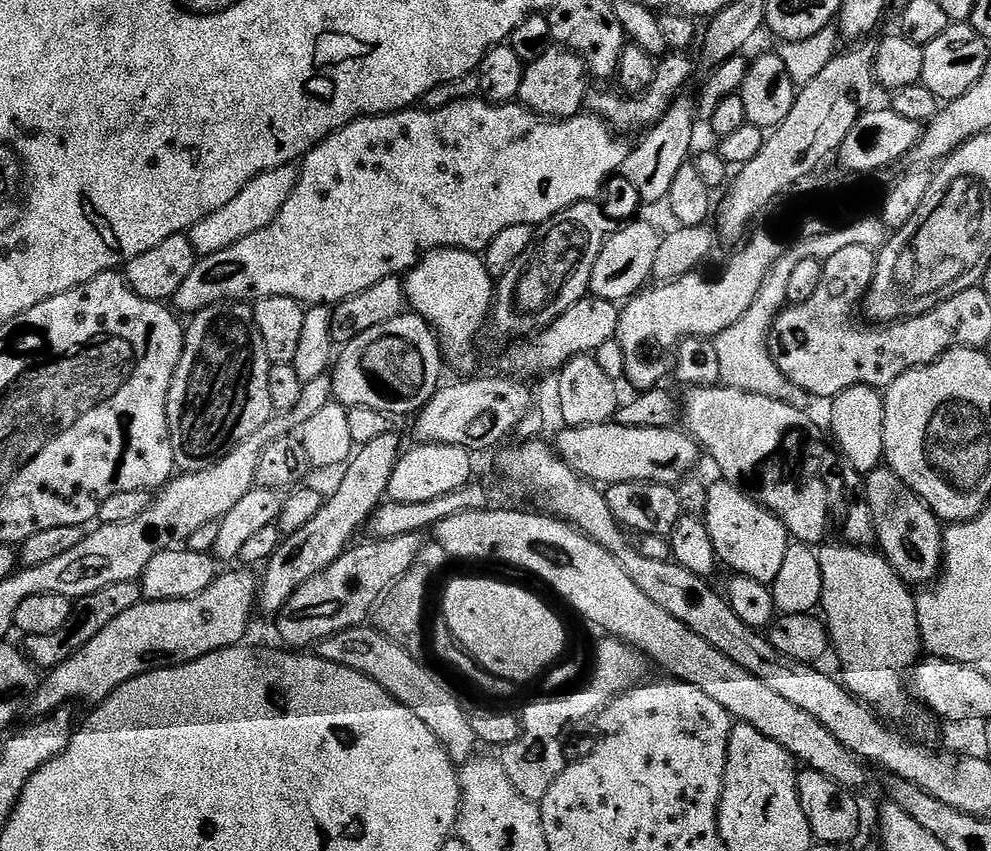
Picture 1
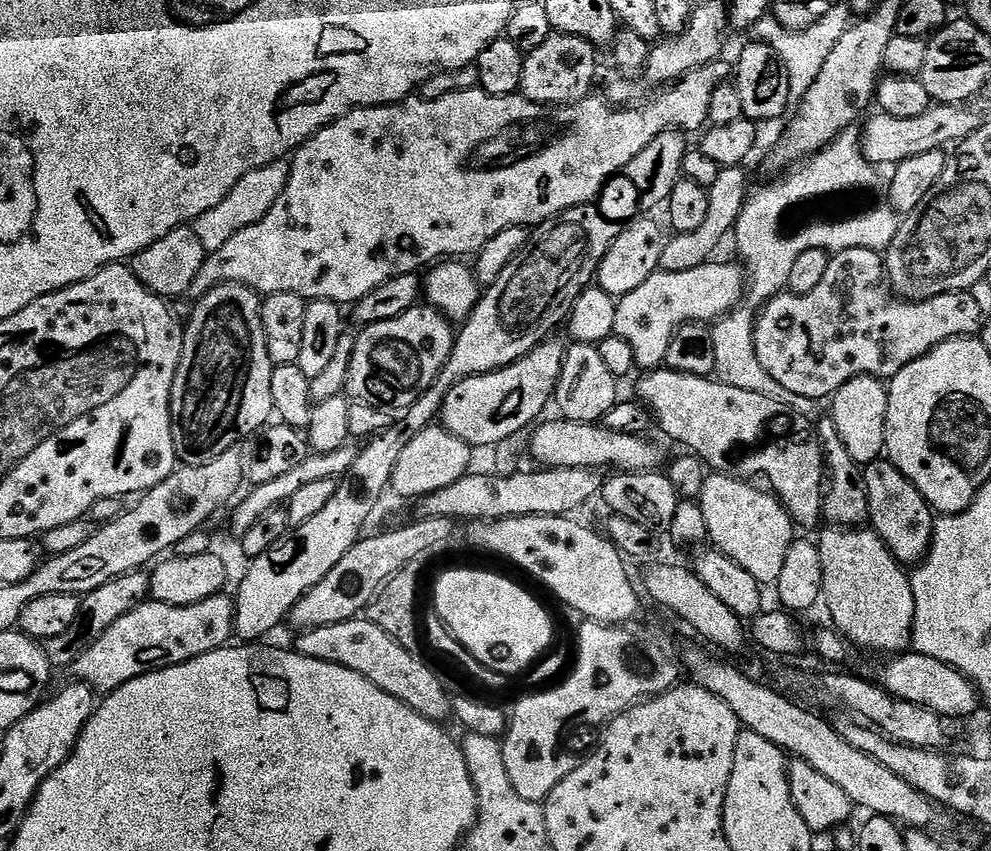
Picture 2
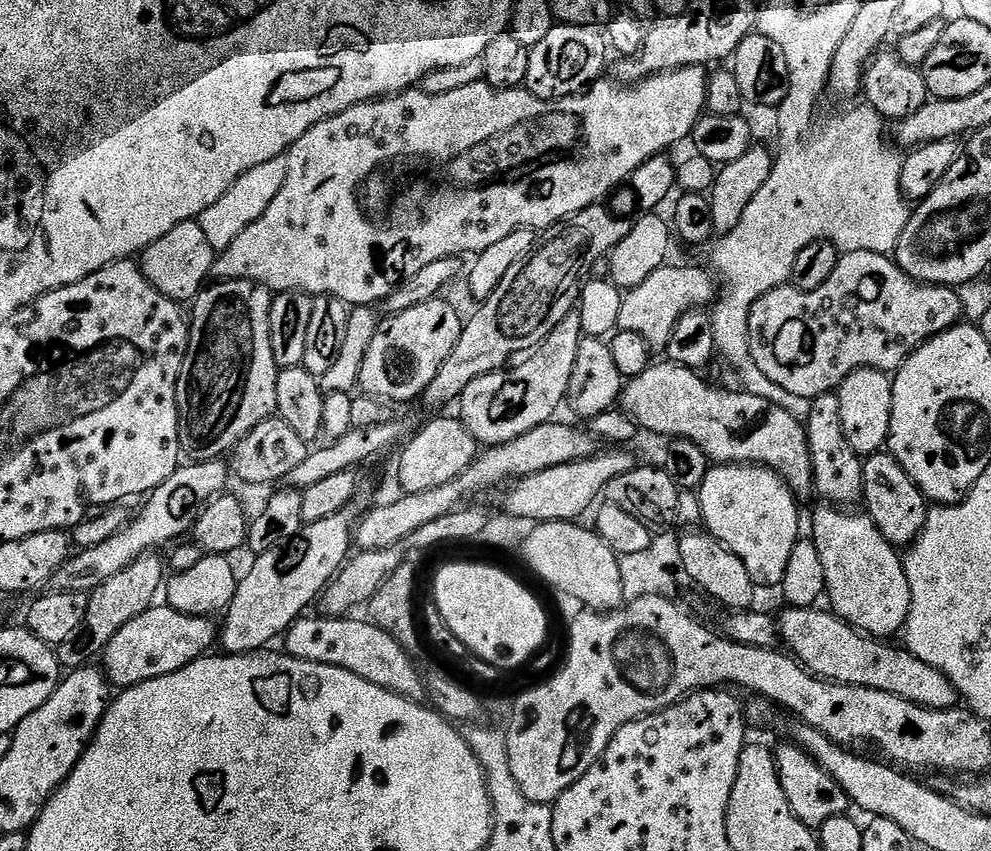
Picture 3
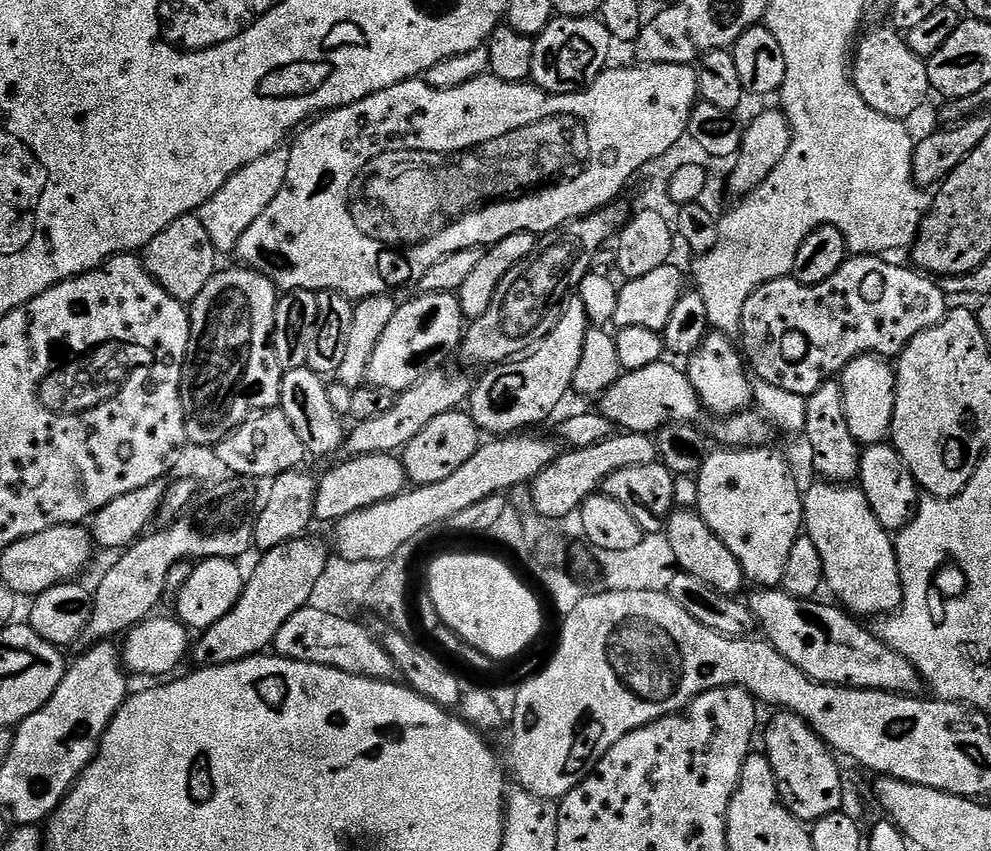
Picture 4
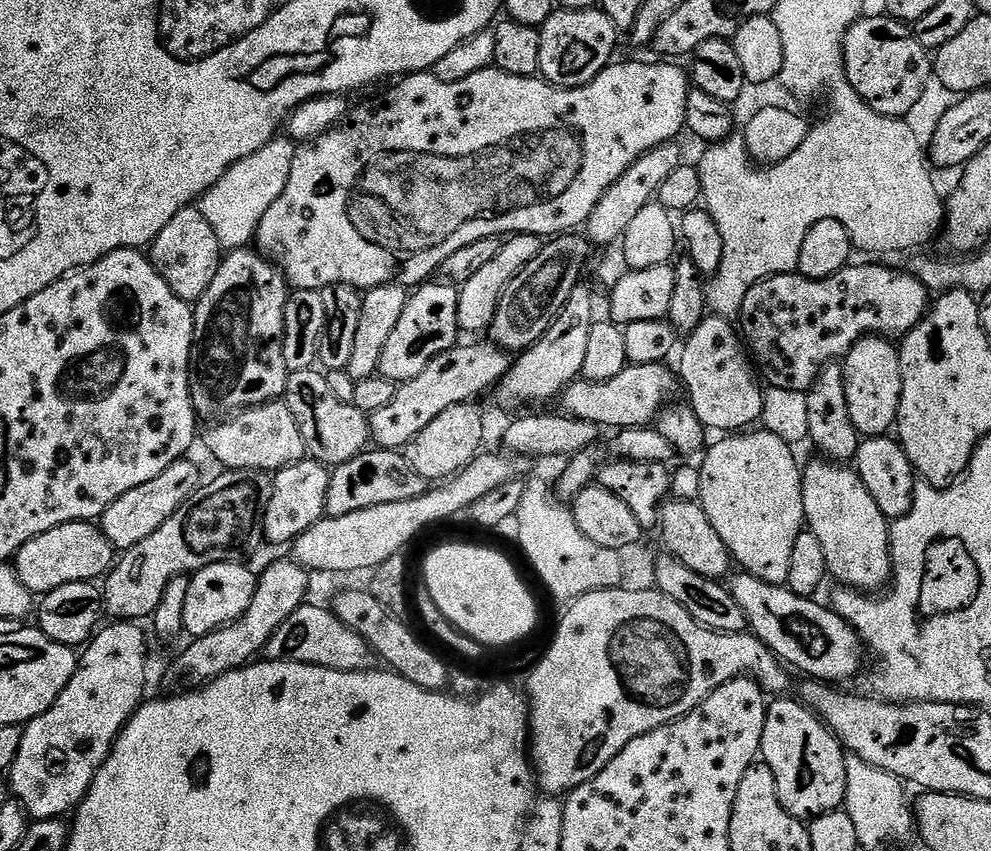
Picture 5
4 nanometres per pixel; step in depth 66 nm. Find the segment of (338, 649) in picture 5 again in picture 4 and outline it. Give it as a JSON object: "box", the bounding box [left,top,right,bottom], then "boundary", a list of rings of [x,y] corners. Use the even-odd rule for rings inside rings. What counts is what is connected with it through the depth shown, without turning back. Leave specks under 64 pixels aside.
{"box":[274,607,398,680],"boundary":[[[302,607],[278,630],[274,643],[275,655],[284,656],[287,660],[337,668],[346,674],[365,676],[371,680],[392,680],[398,672],[396,663],[380,645],[379,639],[358,623],[355,619],[338,614],[326,614],[325,611]]]}

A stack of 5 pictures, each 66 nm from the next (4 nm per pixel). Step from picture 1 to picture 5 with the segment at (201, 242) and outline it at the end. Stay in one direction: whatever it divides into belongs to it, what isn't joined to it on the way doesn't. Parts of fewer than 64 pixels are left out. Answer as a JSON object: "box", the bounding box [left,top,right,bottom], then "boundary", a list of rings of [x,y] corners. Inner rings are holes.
{"box":[198,138,297,249],"boundary":[[[288,138],[271,140],[262,150],[242,158],[210,186],[205,196],[200,197],[198,207],[202,218],[210,222],[221,249],[247,248],[256,239],[256,231],[270,206],[278,202],[286,182],[290,182],[290,166],[294,166],[297,145]]]}

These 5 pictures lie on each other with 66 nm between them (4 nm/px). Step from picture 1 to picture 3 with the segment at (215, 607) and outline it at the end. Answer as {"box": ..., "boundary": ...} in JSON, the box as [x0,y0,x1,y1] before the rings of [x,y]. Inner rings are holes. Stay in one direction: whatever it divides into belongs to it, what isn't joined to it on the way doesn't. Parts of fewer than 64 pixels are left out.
{"box":[102,606,218,690],"boundary":[[[167,606],[147,608],[134,622],[126,622],[103,650],[102,668],[109,685],[116,687],[117,684],[120,690],[132,688],[150,678],[174,674],[182,666],[199,660],[211,649],[208,648],[211,644],[217,643],[218,624],[214,621],[206,616],[187,616]]]}

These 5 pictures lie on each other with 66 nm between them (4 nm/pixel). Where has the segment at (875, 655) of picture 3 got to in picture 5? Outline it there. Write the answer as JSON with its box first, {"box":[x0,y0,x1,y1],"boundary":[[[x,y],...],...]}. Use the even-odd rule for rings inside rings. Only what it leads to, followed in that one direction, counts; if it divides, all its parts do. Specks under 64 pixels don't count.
{"box":[730,571,866,682],"boundary":[[[746,571],[739,575],[731,577],[730,587],[747,627],[785,665],[796,667],[817,682],[848,680],[859,670],[866,657],[860,635],[827,603],[819,604],[819,599],[794,594],[787,586],[767,584]]]}

